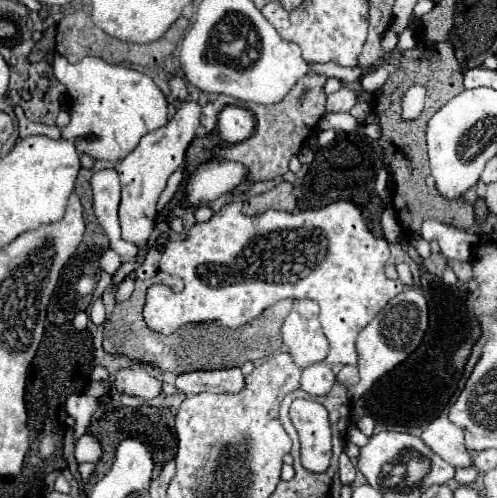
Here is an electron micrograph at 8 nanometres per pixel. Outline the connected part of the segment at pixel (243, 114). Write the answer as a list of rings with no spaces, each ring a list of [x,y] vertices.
[[[225,106],[219,112],[217,132],[223,142],[237,144],[247,140],[255,132],[255,116],[241,106]]]

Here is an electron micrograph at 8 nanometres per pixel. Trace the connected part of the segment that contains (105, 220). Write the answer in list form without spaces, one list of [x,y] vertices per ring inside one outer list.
[[[99,170],[91,178],[93,186],[93,208],[99,224],[103,226],[111,250],[121,256],[121,262],[129,262],[139,254],[139,248],[121,240],[119,228],[119,202],[121,202],[121,186],[115,170]]]

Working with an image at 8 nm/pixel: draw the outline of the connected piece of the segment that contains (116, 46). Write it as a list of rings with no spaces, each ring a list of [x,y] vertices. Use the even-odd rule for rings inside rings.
[[[79,10],[71,16],[65,16],[59,26],[57,26],[57,46],[61,46],[61,54],[65,58],[69,58],[71,62],[77,62],[81,60],[85,54],[91,54],[91,56],[99,56],[103,58],[105,62],[109,64],[119,64],[119,62],[131,62],[131,64],[141,64],[141,66],[157,66],[161,64],[175,48],[177,48],[177,42],[181,40],[181,36],[185,34],[189,26],[189,20],[185,16],[177,18],[175,24],[165,32],[165,36],[153,44],[127,44],[127,42],[121,42],[117,38],[111,38],[107,36],[103,30],[99,30],[89,14],[85,14],[85,10]]]

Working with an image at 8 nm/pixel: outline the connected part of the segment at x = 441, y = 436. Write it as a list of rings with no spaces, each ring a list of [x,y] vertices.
[[[447,416],[433,420],[421,434],[421,440],[443,460],[455,468],[469,468],[471,454],[463,444],[463,430],[455,426]]]

